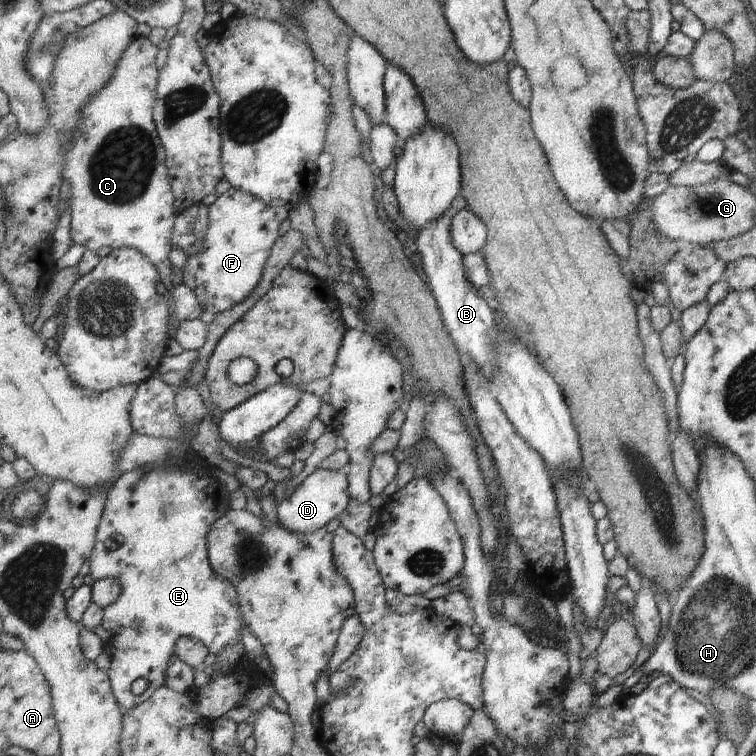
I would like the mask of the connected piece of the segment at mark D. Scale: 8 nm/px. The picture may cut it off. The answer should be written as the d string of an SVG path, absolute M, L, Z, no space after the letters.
M317 468L290 496L278 499L277 522L289 529L289 532L297 534L309 534L324 529L329 522L337 519L350 503L349 487L350 480L344 469Z

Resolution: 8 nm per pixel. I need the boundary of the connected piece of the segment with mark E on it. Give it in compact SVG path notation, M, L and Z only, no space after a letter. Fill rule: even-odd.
M194 453L193 456L175 457L162 464L148 464L143 468L123 473L121 478L108 492L104 518L96 536L96 547L90 558L90 574L95 578L112 578L122 586L121 596L103 608L101 626L109 633L109 646L112 651L111 664L107 670L112 680L114 695L124 710L134 709L152 698L153 693L164 685L165 673L169 662L176 654L176 644L183 637L197 637L203 641L211 653L216 656L243 640L243 614L238 604L238 592L230 580L216 573L209 560L208 534L212 526L229 508L231 489L211 476L215 474ZM200 463L206 469L206 476L197 476L193 472L195 464ZM137 678L145 678L149 683L141 695L131 692L131 686Z

